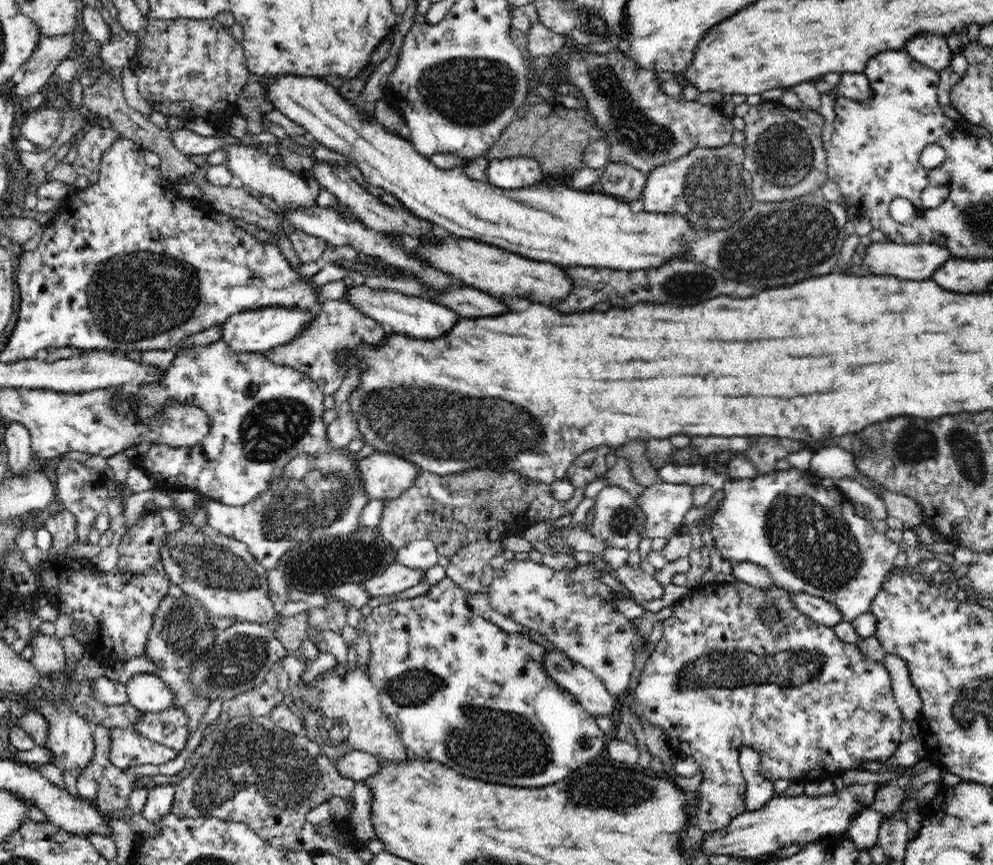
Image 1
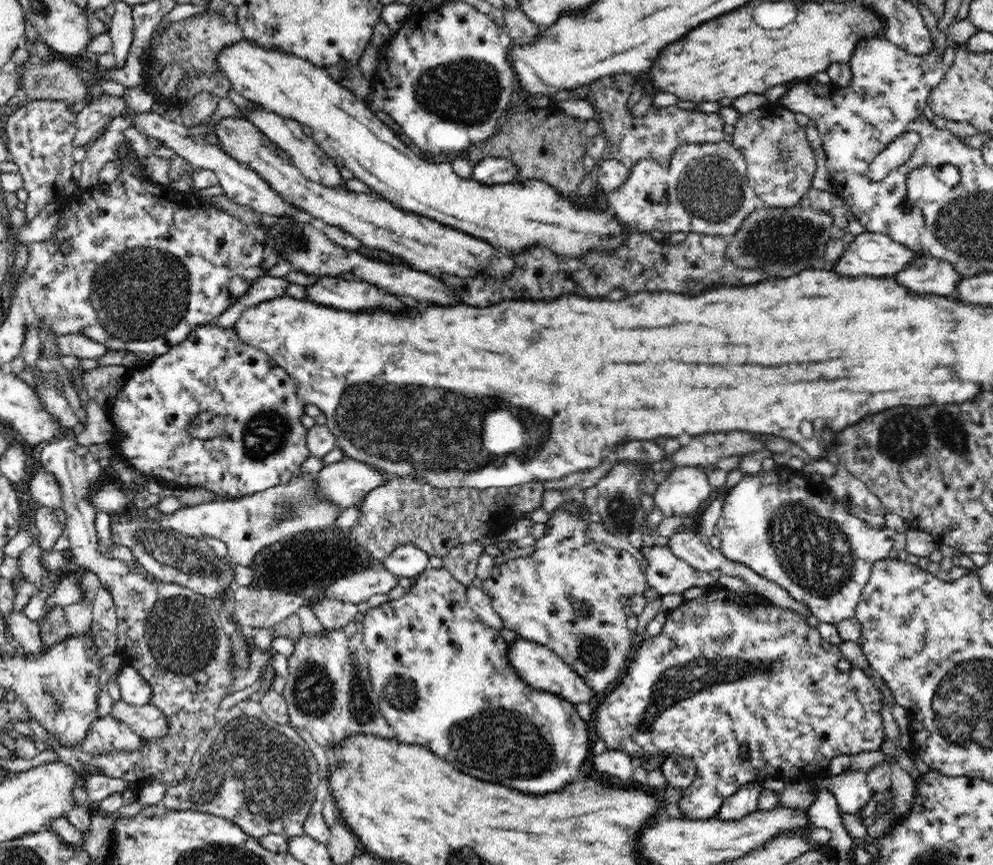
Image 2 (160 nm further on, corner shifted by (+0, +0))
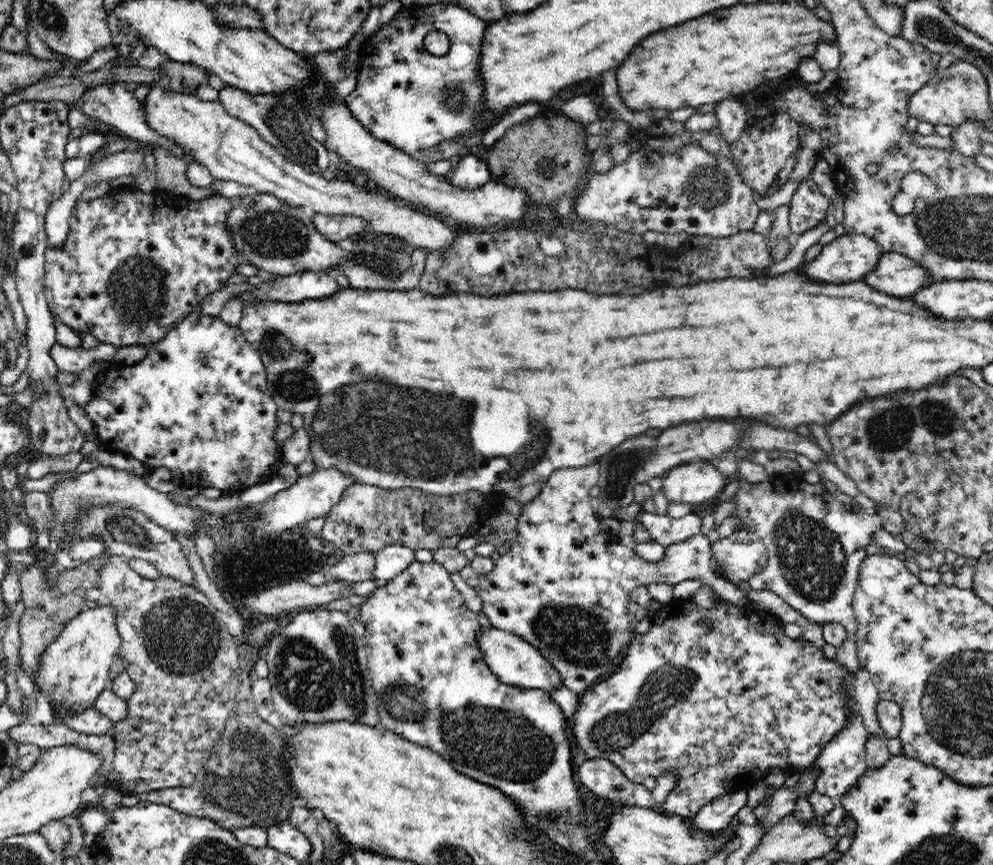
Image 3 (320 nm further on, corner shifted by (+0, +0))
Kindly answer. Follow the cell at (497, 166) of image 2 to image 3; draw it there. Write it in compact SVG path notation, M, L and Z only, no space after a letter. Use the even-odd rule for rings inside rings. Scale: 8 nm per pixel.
M464 153L456 168L450 173L452 183L463 188L476 188L491 182L491 172L486 161L478 155Z

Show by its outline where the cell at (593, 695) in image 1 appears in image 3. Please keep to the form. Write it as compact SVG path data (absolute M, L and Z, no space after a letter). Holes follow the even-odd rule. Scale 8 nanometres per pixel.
M494 627L484 628L480 632L479 644L486 663L504 684L520 686L522 689L540 689L546 692L558 690L563 686L562 676L559 675L555 665L548 661L535 645L522 640L518 635Z

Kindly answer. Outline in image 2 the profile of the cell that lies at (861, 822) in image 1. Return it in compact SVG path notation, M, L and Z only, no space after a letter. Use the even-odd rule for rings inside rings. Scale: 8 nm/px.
M856 769L845 770L842 774L824 777L818 788L829 790L839 804L839 809L854 816L873 798L872 789L868 786L867 773Z

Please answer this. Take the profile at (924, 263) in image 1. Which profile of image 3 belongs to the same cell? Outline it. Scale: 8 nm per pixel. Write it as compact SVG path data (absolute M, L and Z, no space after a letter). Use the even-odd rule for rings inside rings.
M863 234L841 235L829 244L821 248L816 260L802 264L799 272L807 273L812 279L827 282L828 284L844 284L860 280L867 272L870 272L884 250L869 236Z

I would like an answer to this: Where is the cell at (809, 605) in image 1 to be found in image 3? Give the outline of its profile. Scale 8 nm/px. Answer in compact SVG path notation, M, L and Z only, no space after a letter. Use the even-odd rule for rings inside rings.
M642 510L636 520L641 523L648 532L653 542L662 546L684 542L690 536L701 532L702 520L693 514L687 514L684 518L670 518L670 516L648 513Z

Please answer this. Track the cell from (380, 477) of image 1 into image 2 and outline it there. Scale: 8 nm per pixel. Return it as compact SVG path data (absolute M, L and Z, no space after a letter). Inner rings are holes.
M344 457L322 468L320 478L321 488L316 488L316 497L347 509L358 506L368 491L388 484L392 477L362 462Z

